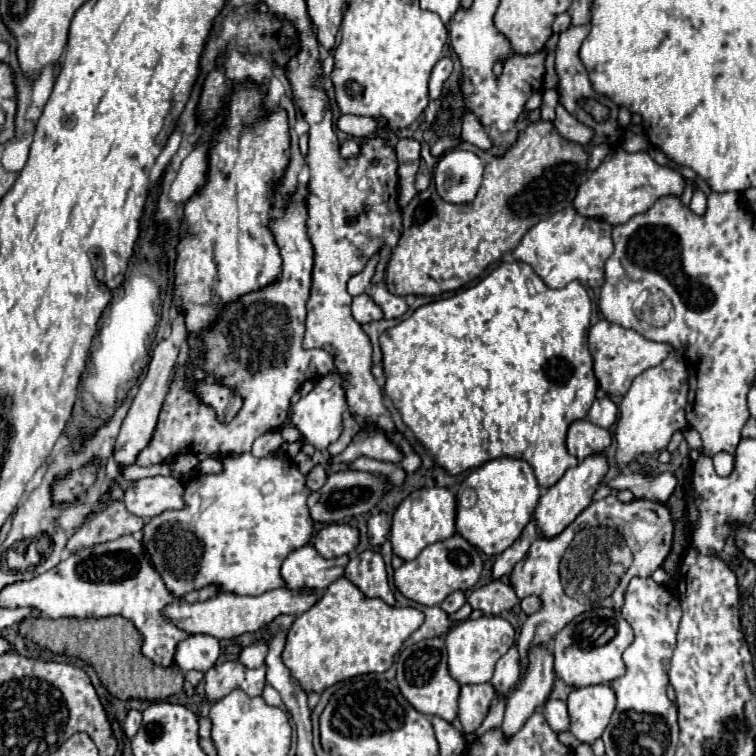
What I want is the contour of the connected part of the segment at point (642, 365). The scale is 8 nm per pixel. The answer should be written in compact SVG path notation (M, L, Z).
M600 320L588 330L588 350L594 358L594 374L598 386L610 396L624 396L630 390L632 380L644 370L658 366L672 352L672 346L646 340L636 330L626 330L618 324L610 324L608 320Z

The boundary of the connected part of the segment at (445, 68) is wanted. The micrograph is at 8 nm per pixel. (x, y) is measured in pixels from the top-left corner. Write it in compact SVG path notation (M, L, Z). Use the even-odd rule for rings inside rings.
M442 58L436 66L434 66L434 70L432 70L432 76L430 76L430 86L428 86L428 96L430 96L430 100L436 100L438 96L440 96L440 92L442 92L442 84L446 82L446 78L450 76L450 72L452 72L452 60L450 58Z

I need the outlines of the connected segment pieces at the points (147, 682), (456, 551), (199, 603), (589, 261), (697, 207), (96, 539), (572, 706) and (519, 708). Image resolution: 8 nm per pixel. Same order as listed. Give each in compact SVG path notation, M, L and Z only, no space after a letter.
M108 616L100 620L80 620L80 618L28 618L20 624L20 634L24 638L34 640L38 646L52 650L54 654L66 654L66 656L78 656L82 660L90 660L96 668L102 684L120 700L140 698L140 700L164 700L172 694L182 692L184 686L184 674L178 666L160 668L158 664L152 664L140 648L140 632L136 632L136 626L130 620L124 620L122 616Z
M454 534L446 540L434 542L426 546L418 558L404 562L394 572L394 584L396 588L410 600L424 604L424 606L438 606L448 594L456 590L472 590L482 574L482 556L476 546L472 546L468 540L464 540L460 534Z
M278 588L260 596L236 596L236 594L216 594L208 600L196 600L188 602L184 598L174 600L164 608L164 618L170 624L176 624L180 630L188 634L210 634L218 640L232 640L244 632L258 632L266 624L270 624L280 614L292 614L300 616L306 610L314 606L318 600L318 594L306 594L306 592L294 592L286 588Z
M556 212L532 226L512 254L516 260L530 264L548 288L564 288L572 280L598 288L604 284L604 262L612 252L612 226L608 222L584 218L576 212Z
M700 188L694 190L692 202L690 202L690 210L696 212L696 214L700 214L700 216L706 212L706 196L704 196L704 192Z
M116 500L94 520L86 522L78 532L74 532L66 544L66 550L78 552L80 548L92 548L96 544L116 540L126 534L136 534L142 530L144 524L146 524L144 518L130 514L126 506L120 500Z
M608 684L574 688L566 700L570 732L586 744L602 736L616 706L616 694Z
M546 646L532 648L528 660L530 662L520 686L514 688L514 692L508 696L506 702L504 722L500 728L504 738L512 738L536 712L536 708L548 700L548 694L556 678L550 648Z

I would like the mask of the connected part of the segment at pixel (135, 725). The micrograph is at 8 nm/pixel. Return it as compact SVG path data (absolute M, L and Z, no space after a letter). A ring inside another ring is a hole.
M130 710L128 716L126 716L126 722L124 722L124 732L126 732L128 738L132 738L132 736L138 732L140 722L142 722L142 712L138 712L138 710Z

